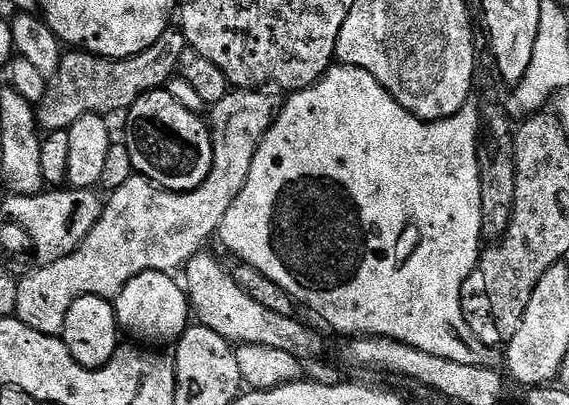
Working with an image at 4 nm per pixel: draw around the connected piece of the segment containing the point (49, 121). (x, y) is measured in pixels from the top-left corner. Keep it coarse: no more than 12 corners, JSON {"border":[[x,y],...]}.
{"border":[[180,27],[126,60],[66,51],[36,105],[46,133],[168,85]]}

